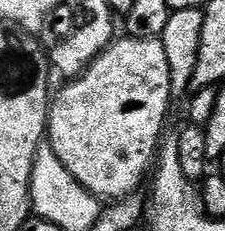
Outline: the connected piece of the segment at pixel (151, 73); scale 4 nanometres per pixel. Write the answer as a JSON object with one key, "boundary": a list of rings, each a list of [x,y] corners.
{"boundary":[[[128,37],[114,38],[113,44],[100,55],[83,74],[75,80],[66,82],[61,92],[52,96],[49,105],[49,125],[47,128],[47,144],[59,157],[59,161],[66,166],[66,169],[79,185],[83,186],[90,194],[97,196],[101,201],[116,201],[125,199],[128,195],[138,194],[141,182],[145,179],[145,170],[152,168],[155,163],[155,156],[159,150],[159,144],[166,130],[165,118],[169,115],[169,99],[173,95],[171,89],[171,69],[167,69],[167,56],[160,39],[131,39]]]}

